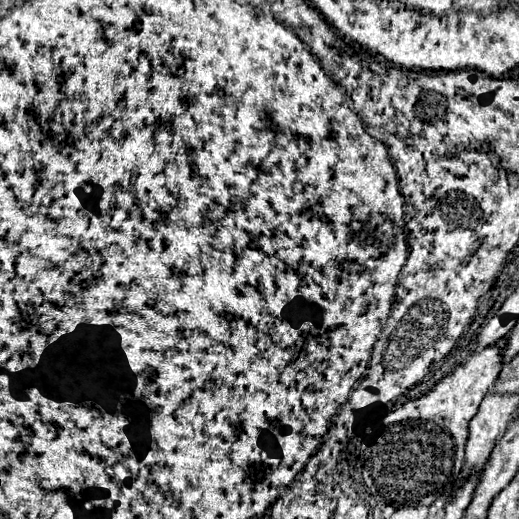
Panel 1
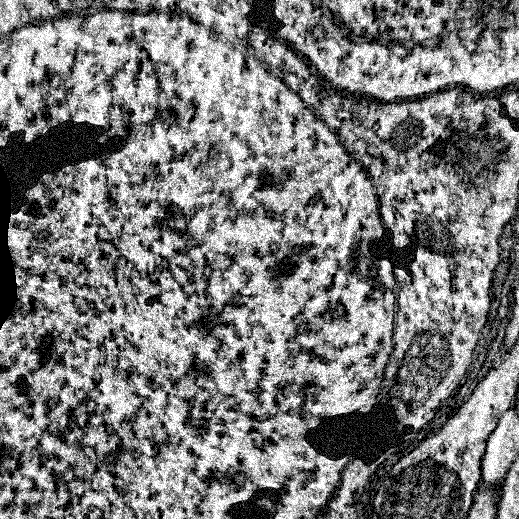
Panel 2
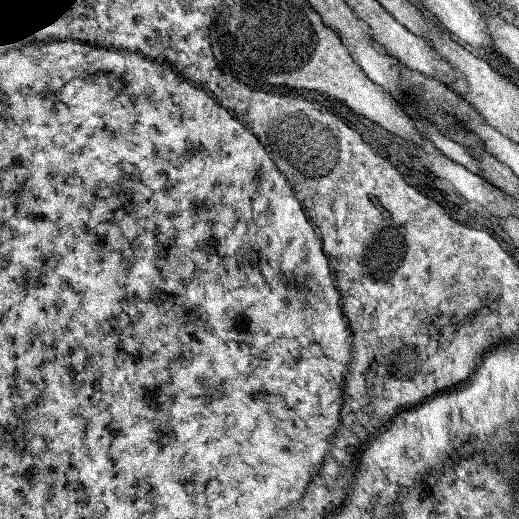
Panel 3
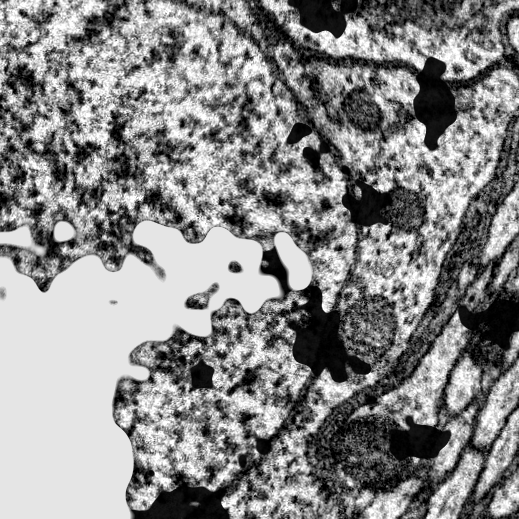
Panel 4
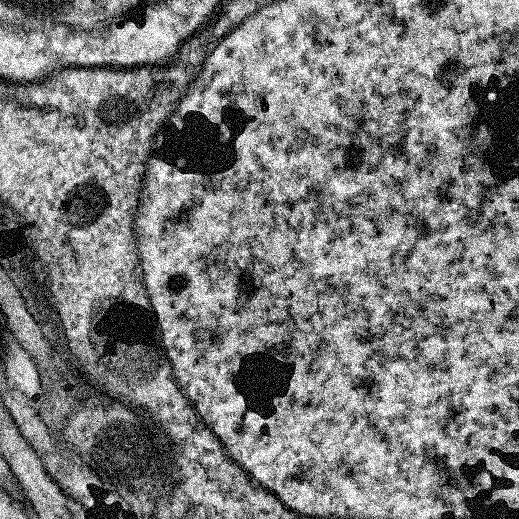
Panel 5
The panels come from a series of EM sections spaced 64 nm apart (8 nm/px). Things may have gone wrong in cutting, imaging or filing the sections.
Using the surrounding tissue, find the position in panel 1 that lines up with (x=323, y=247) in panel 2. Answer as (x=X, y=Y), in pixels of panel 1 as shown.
(x=328, y=215)

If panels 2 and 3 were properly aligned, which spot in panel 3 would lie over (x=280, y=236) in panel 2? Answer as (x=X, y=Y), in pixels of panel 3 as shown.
(x=249, y=349)

